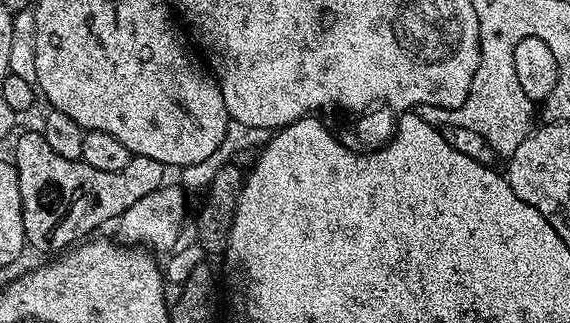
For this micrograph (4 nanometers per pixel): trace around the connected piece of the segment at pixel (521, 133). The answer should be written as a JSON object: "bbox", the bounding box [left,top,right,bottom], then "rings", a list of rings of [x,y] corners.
{"bbox":[448,70,535,158],"rings":[[[487,70],[487,74],[477,74],[473,89],[460,108],[448,113],[448,123],[452,126],[467,126],[475,130],[475,134],[483,134],[483,138],[487,138],[497,151],[498,157],[508,158],[523,143],[523,138],[534,131],[533,108],[535,101],[527,98],[519,78],[513,72]]]}

